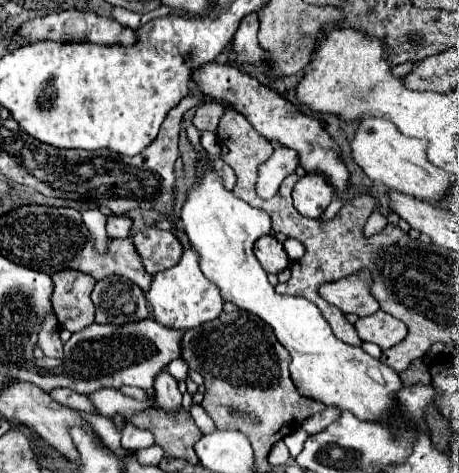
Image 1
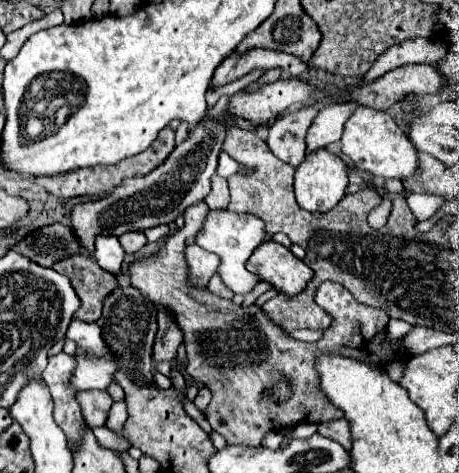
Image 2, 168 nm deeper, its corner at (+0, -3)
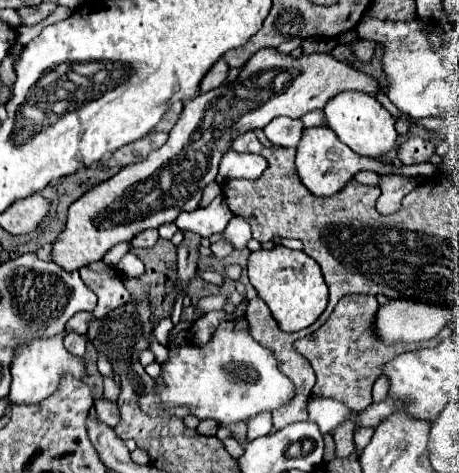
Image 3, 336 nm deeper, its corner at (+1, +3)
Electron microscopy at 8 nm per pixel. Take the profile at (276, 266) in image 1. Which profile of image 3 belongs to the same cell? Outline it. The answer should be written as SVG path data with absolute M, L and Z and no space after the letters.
M276 246L272 250L258 250L250 254L248 276L258 296L268 304L280 330L298 332L312 324L326 308L328 286L322 278L320 266L304 252Z

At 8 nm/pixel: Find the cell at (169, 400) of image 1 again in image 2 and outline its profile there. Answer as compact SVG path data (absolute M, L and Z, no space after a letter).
M159 310L159 330L153 344L153 364L159 362L173 362L177 358L177 348L181 342L181 330L173 322L173 318L167 316L167 312Z

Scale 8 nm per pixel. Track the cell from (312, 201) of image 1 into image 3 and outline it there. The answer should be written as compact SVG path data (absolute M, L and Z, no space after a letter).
M326 124L322 126L312 126L312 128L304 128L302 132L302 140L298 144L298 154L296 154L296 166L298 166L298 174L302 184L316 196L332 196L338 190L342 190L342 186L354 178L356 172L360 170L374 170L379 175L382 174L402 174L405 176L422 175L424 177L432 177L434 174L442 173L439 165L432 163L422 163L411 166L402 166L394 168L394 166L384 166L382 162L376 162L372 158L366 156L358 156L352 150L348 150L348 146L344 146L338 138L336 132L332 128L328 128Z

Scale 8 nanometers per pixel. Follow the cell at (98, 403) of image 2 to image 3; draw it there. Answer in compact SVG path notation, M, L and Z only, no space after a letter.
M102 398L102 400L96 400L94 406L96 406L96 414L98 414L100 422L104 422L108 426L116 426L120 422L120 412L118 412L116 404L112 404L106 398Z

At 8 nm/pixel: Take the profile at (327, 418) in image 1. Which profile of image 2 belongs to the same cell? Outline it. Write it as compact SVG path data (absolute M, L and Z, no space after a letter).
M339 418L339 420L331 420L331 422L319 424L319 432L321 432L323 436L329 436L329 438L337 440L337 442L343 444L345 448L351 448L349 424L345 424L345 418Z

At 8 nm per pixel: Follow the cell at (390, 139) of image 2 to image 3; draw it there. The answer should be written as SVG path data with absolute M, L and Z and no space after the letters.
M344 90L328 100L328 104L324 106L324 114L326 124L336 130L336 136L360 156L384 156L396 148L396 118L370 94L364 94L360 90Z

